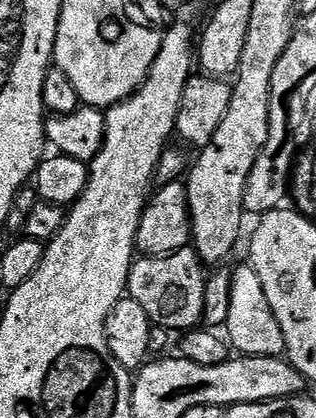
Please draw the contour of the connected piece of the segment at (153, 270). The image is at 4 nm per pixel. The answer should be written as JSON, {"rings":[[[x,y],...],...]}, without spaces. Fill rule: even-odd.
{"rings":[[[189,247],[165,257],[141,256],[133,260],[126,293],[145,309],[153,325],[169,331],[191,331],[203,322],[206,287],[206,266],[195,248]]]}

